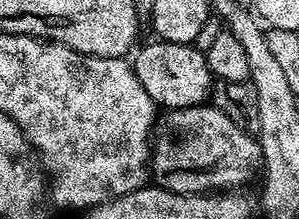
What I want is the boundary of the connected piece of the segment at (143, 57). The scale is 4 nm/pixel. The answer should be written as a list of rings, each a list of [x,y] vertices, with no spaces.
[[[161,39],[151,42],[151,45],[144,46],[142,50],[139,48],[133,54],[132,64],[136,79],[140,79],[140,87],[148,91],[155,106],[169,111],[203,104],[212,93],[212,74],[206,62],[206,55],[195,45],[172,43]]]

